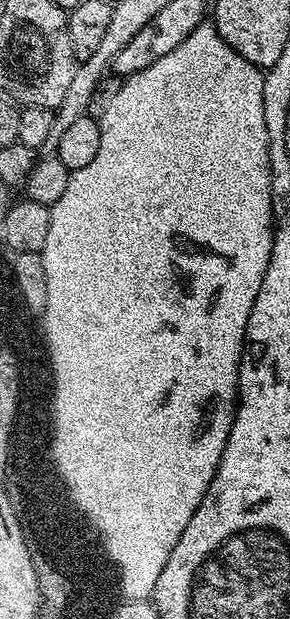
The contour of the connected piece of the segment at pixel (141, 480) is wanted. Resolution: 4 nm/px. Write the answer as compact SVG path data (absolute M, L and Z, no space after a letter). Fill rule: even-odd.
M205 23L194 27L190 35L170 51L158 63L150 63L147 71L133 73L123 82L124 86L113 95L104 109L104 114L99 114L102 140L98 147L98 155L94 155L92 162L87 167L73 169L68 174L66 191L58 203L50 206L50 232L46 234L44 252L40 254L42 263L46 267L46 308L48 309L48 341L56 341L56 382L58 383L56 404L56 439L62 439L62 461L64 461L64 476L69 477L76 485L79 498L84 499L84 505L89 515L96 520L96 525L104 528L104 537L110 543L114 555L118 555L123 572L123 583L129 592L135 592L144 596L145 591L158 583L158 575L162 575L162 567L166 567L166 559L170 559L170 551L180 538L180 531L190 523L190 515L198 511L198 503L206 495L210 483L220 466L222 451L228 442L232 420L236 417L238 404L238 390L240 388L240 357L246 348L244 329L250 319L250 307L254 307L254 299L258 295L258 287L262 287L262 279L266 275L266 267L272 258L272 234L274 232L274 210L272 208L272 164L268 154L268 132L266 131L266 115L264 114L264 78L265 74L254 63L250 63L234 47L227 45L216 33L216 26Z

